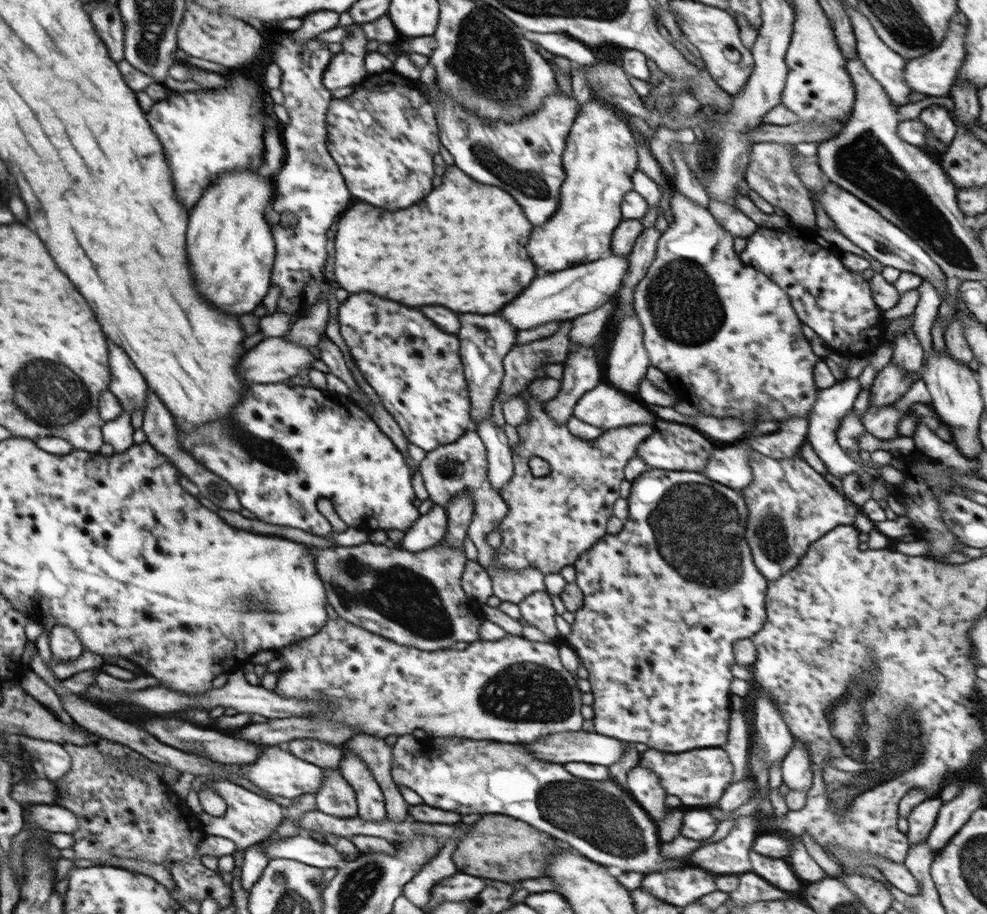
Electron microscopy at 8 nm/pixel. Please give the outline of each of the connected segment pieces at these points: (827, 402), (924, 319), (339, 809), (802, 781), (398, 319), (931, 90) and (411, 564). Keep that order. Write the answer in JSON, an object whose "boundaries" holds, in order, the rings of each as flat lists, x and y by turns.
{"boundaries":[[[844,378,843,380,829,386,828,388,817,389,816,400,813,407,810,409,807,420,809,425,807,428,806,442,812,445,820,460,824,462,829,472,841,479,847,474,856,474,860,469,869,472,874,478,880,475,880,470,876,466,868,464,868,467,863,467,851,459,846,451,838,444,837,432,840,428,844,417,853,408,856,396,861,392,860,382,857,378]],[[922,280,922,284,917,290,920,293,920,300,914,312,913,331,918,336,918,341,920,341,925,355,928,355,933,346,932,325,943,299,934,289,934,283,930,283,930,281]],[[322,769,325,772,324,784,315,794,316,806,320,812,337,818,357,816,357,796,339,770]],[[794,742,790,753,786,755,781,766,782,780,789,790,807,791,813,785,810,755,801,742]],[[368,292,352,294,350,300,340,303,338,312,340,334,350,349,353,361,409,442,430,452,442,445,452,444,472,428,471,402,456,335,442,334,430,319,414,308,382,300]],[[952,21,945,39,938,48,927,52,924,56,906,61,903,79,914,92,920,92,920,94,925,94,928,97,948,96,955,82,955,76,967,55,964,40,966,31,967,27,965,28,964,25]],[[444,541,420,552,371,542,348,547,309,546,316,558,316,572,322,579,327,602,348,622,385,636,398,644,425,651,448,649,456,642,473,643,479,640,480,625,484,616,480,602,468,598,461,587,461,576,468,561,462,549,451,548]]]}

